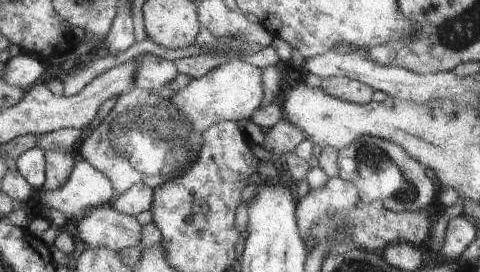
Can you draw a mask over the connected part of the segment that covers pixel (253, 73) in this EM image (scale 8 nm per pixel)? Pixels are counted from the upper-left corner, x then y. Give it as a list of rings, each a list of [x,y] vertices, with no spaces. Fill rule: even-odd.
[[[233,60],[213,68],[200,78],[192,79],[184,88],[173,93],[169,101],[172,101],[197,133],[203,133],[222,121],[239,123],[243,118],[249,119],[260,106],[263,94],[262,69]]]

